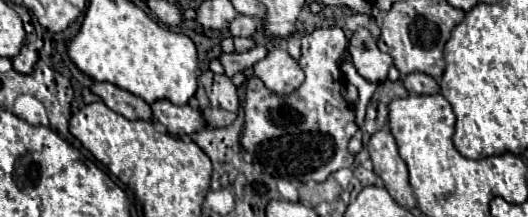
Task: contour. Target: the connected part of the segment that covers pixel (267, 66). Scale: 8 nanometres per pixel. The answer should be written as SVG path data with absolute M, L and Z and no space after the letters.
M273 49L269 55L253 65L255 77L259 77L275 95L291 95L303 83L303 71L285 49Z

